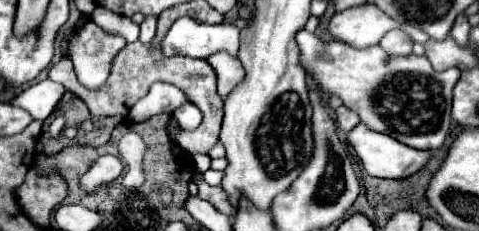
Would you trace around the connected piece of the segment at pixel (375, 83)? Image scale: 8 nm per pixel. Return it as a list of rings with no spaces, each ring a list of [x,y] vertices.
[[[300,30],[296,36],[300,48],[300,64],[304,64],[306,74],[318,86],[320,92],[338,96],[346,108],[360,116],[360,122],[372,128],[374,132],[382,132],[392,136],[394,140],[412,146],[416,150],[436,150],[444,144],[444,138],[450,130],[450,106],[452,106],[452,88],[460,78],[458,68],[448,68],[444,72],[436,72],[428,58],[424,56],[390,56],[380,46],[356,50],[344,42],[324,42],[318,36]]]

